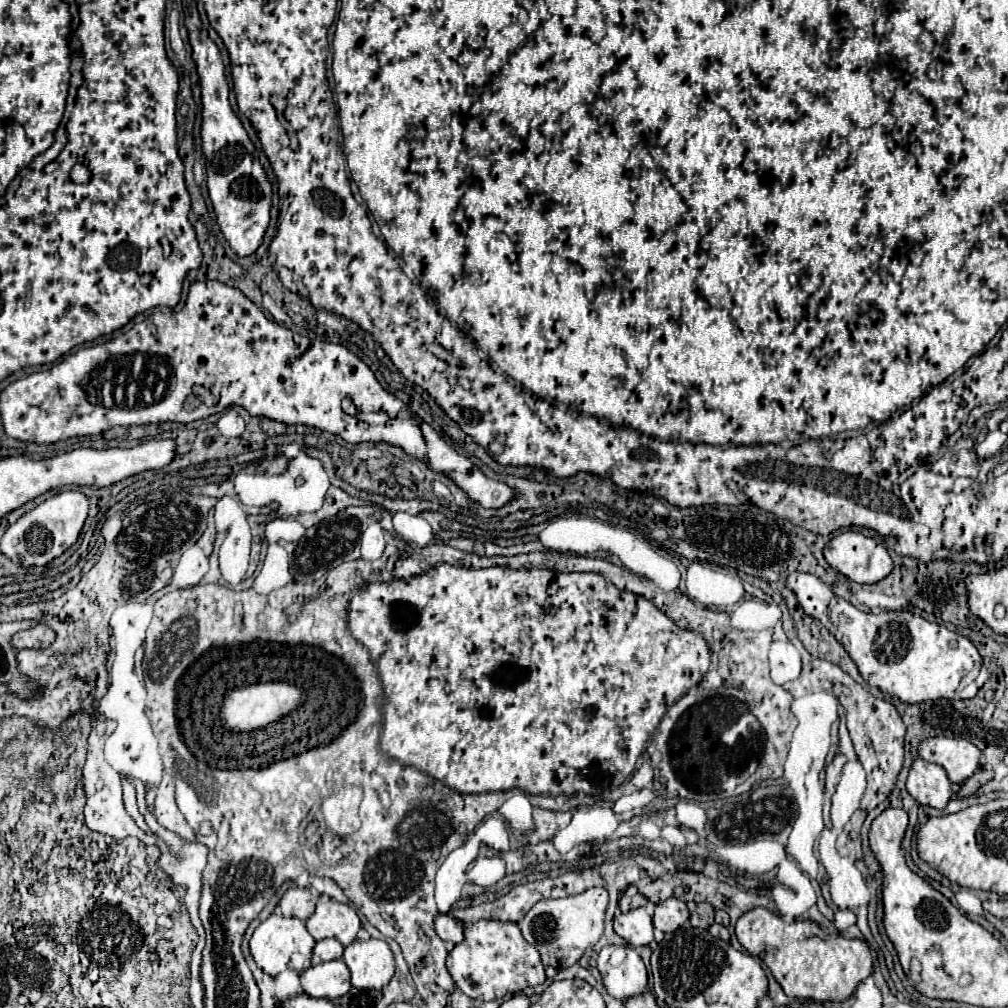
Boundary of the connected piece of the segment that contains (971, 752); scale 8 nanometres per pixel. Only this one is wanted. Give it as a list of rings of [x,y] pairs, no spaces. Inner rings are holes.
[[[935,736],[919,744],[919,756],[927,762],[939,764],[941,768],[945,768],[951,782],[961,784],[979,768],[981,750],[965,738]]]

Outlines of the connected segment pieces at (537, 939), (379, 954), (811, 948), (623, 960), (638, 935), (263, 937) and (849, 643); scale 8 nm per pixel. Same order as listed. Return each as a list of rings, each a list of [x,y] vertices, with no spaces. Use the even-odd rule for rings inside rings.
[[[595,886],[575,896],[539,900],[519,922],[523,938],[539,950],[545,966],[553,966],[553,968],[571,966],[579,962],[583,952],[601,938],[607,898],[609,898],[607,890],[603,886]]]
[[[377,938],[355,940],[345,948],[343,960],[351,972],[351,984],[359,990],[381,990],[395,972],[395,960],[393,960],[391,948],[387,946],[385,940],[377,940]]]
[[[763,906],[745,912],[735,924],[735,934],[739,944],[749,954],[759,956],[783,992],[793,998],[841,1002],[847,1000],[857,984],[873,972],[873,958],[865,940],[849,940],[843,936],[835,936],[833,940],[811,920],[785,922]]]
[[[627,944],[605,946],[597,956],[607,992],[617,1000],[639,996],[647,990],[647,970],[641,956]]]
[[[635,908],[615,916],[615,932],[631,946],[647,946],[653,940],[653,922],[645,908]]]
[[[271,914],[265,922],[261,922],[253,936],[251,936],[251,956],[255,958],[257,966],[269,974],[269,976],[277,976],[279,972],[293,968],[297,972],[303,972],[311,966],[311,952],[315,946],[313,936],[307,932],[305,924],[297,918],[285,918],[281,914]]]
[[[791,572],[785,580],[785,586],[791,588],[803,608],[803,612],[811,618],[817,618],[849,652],[851,660],[857,664],[859,674],[869,682],[869,686],[877,686],[881,692],[887,692],[891,696],[897,696],[905,704],[919,704],[925,700],[937,700],[937,698],[953,698],[953,700],[965,700],[973,698],[977,690],[987,682],[989,672],[983,666],[983,660],[975,648],[975,644],[945,626],[939,626],[937,622],[929,622],[921,616],[911,614],[909,610],[901,612],[863,612],[855,608],[853,604],[845,602],[843,598],[837,598],[833,590],[819,580],[813,574],[805,572]]]

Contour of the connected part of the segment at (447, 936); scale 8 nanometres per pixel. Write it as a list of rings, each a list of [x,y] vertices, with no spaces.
[[[437,914],[435,916],[435,932],[441,940],[449,940],[459,944],[463,940],[463,924],[453,918],[451,914]]]

